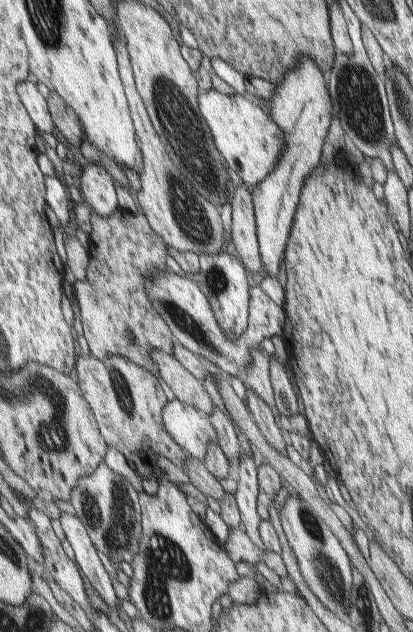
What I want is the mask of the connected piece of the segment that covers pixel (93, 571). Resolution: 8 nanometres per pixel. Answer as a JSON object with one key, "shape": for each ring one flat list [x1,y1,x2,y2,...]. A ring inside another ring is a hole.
{"shape":[[61,512,56,523,60,535,70,544,76,564,87,580,94,585,104,602,118,614,120,598,114,588,113,579,106,573,102,558,79,516]]}

